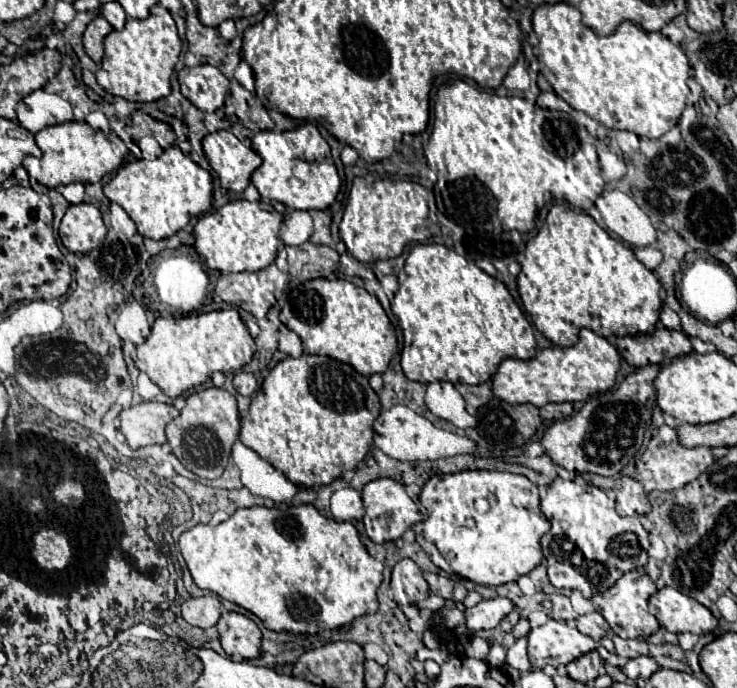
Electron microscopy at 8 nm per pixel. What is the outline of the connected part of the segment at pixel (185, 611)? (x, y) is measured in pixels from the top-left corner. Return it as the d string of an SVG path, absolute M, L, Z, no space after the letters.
M216 596L190 598L182 604L182 618L198 628L210 628L218 622L222 614L222 604Z

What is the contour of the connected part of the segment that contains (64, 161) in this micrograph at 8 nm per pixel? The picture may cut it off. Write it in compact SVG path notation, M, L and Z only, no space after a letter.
M78 120L42 128L36 134L36 144L42 150L42 157L28 155L23 159L22 166L31 179L48 188L56 188L60 184L72 184L72 182L96 184L106 174L119 168L124 163L126 154L129 153L123 141L114 133L106 135L102 130L94 130L90 124Z

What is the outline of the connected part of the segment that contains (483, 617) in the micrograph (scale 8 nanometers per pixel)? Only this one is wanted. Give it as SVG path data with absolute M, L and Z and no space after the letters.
M496 596L492 600L482 600L480 604L466 608L464 618L466 618L466 628L470 632L480 632L480 630L492 630L500 624L500 620L514 610L514 604L508 598Z

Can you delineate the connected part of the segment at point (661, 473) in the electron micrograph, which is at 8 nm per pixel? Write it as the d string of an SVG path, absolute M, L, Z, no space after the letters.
M662 424L658 428L658 434L650 440L642 458L636 462L636 468L638 468L638 480L642 482L646 492L650 492L650 490L680 490L688 482L696 480L714 462L716 462L716 456L712 452L712 448L708 448L708 446L684 448L678 440L676 428Z

